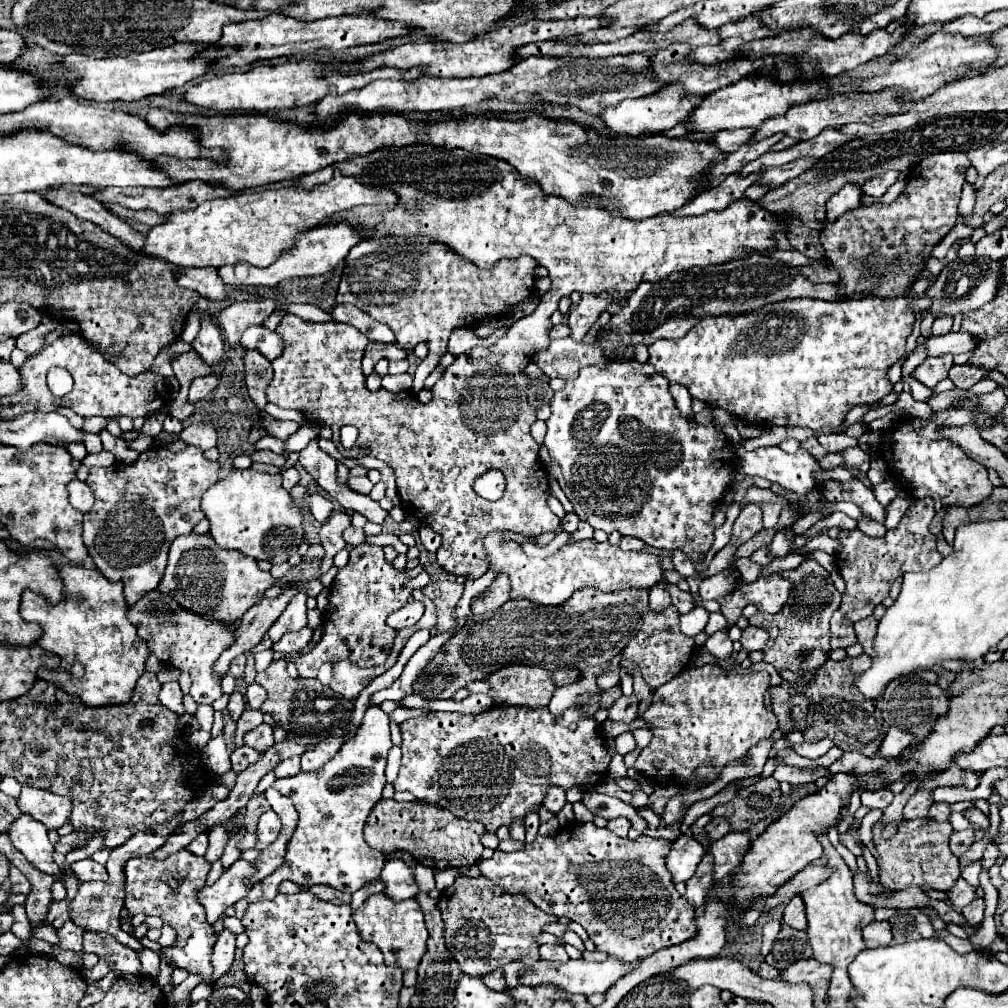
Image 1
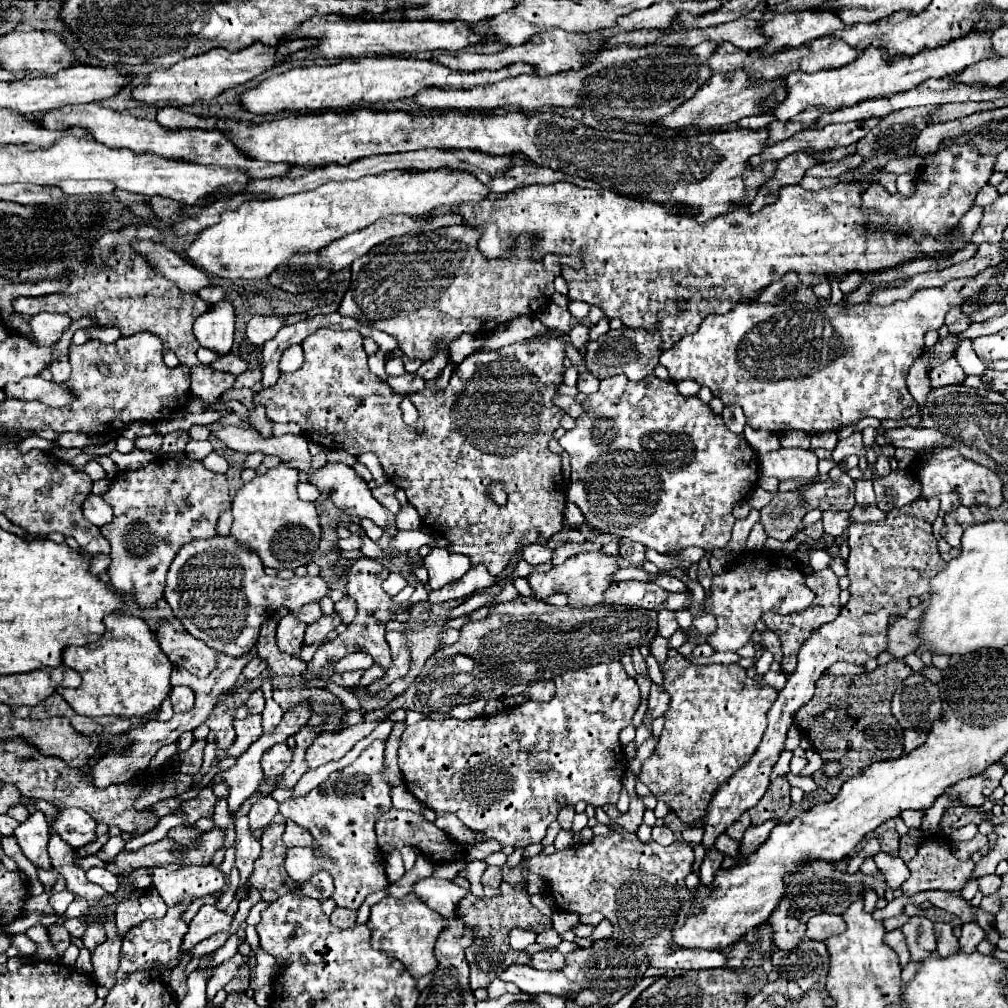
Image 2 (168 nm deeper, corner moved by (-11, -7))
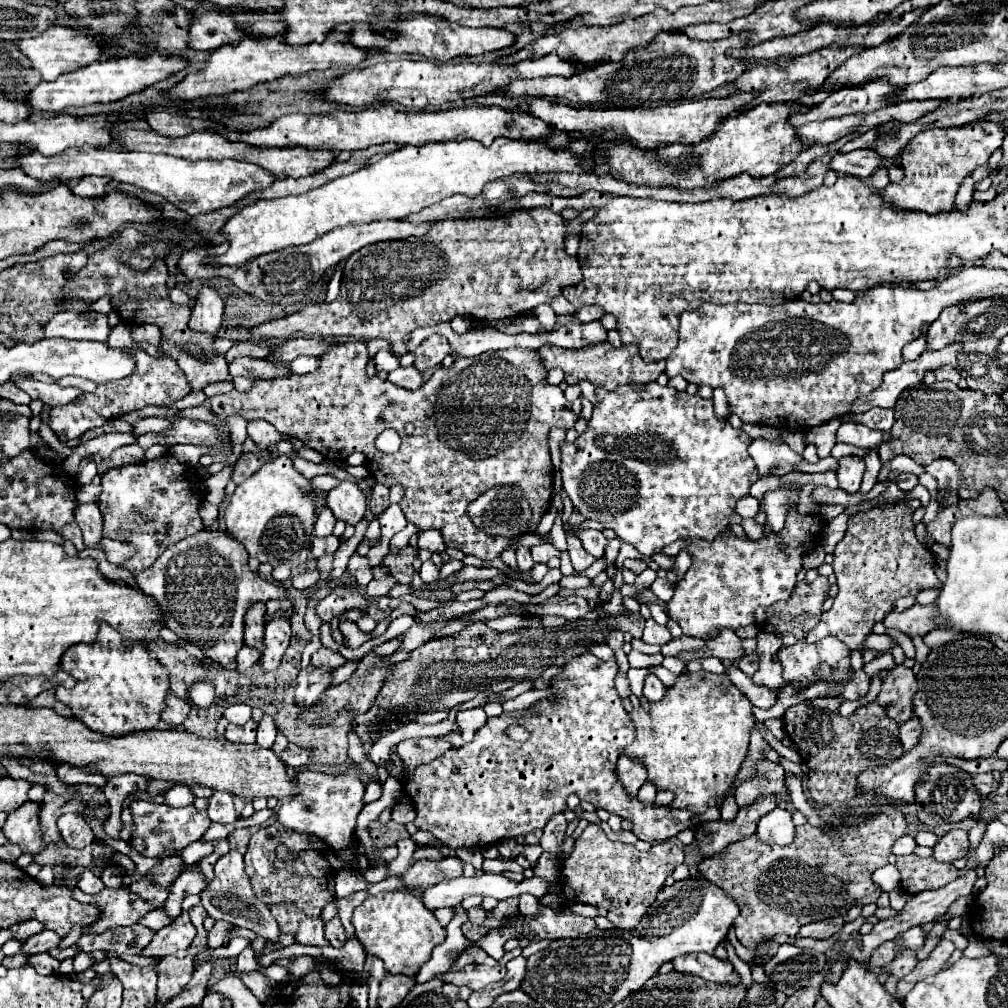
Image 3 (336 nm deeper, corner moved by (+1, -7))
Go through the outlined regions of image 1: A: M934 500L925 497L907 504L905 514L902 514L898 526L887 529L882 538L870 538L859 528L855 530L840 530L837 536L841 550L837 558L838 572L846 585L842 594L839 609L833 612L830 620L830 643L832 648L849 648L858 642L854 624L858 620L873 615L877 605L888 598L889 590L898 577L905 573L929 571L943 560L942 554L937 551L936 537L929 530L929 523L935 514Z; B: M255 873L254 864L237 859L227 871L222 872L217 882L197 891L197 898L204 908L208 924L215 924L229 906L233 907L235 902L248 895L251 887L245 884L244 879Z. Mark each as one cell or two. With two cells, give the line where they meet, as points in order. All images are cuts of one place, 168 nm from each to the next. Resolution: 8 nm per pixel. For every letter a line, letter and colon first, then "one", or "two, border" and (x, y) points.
A: one
B: one

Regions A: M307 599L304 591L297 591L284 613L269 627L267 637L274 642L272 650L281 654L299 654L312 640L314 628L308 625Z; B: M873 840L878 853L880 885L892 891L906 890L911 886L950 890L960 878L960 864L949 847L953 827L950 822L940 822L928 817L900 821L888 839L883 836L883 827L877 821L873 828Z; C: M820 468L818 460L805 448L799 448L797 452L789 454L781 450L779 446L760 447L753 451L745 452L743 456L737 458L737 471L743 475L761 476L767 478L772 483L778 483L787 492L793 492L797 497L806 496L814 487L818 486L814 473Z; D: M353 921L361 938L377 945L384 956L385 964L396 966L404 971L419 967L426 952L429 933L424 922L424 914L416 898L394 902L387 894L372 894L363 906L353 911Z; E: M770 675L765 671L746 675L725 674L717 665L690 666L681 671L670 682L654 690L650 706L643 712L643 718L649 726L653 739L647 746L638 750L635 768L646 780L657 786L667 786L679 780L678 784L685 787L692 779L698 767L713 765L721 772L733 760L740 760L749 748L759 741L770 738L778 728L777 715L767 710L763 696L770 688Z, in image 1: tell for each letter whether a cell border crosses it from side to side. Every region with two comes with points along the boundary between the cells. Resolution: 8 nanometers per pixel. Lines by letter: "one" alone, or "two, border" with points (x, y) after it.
A: two, border (307, 625), (296, 631), (285, 633), (274, 642)
B: one
C: one
D: one
E: one

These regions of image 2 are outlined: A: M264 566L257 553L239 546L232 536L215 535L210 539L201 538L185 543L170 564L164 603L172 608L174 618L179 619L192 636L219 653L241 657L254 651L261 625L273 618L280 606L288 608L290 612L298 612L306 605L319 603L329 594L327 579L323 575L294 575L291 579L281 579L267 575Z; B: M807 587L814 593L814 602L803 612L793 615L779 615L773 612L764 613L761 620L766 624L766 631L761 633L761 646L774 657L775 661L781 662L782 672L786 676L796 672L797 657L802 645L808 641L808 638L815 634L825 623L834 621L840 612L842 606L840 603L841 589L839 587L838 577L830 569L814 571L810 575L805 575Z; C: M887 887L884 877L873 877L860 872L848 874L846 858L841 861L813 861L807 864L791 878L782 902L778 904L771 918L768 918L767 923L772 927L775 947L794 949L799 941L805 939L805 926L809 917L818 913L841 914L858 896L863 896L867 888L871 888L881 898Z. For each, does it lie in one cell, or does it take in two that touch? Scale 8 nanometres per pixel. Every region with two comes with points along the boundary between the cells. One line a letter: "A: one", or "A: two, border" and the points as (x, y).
A: one
B: two, border (768, 629), (778, 638), (782, 651), (781, 661)
C: one

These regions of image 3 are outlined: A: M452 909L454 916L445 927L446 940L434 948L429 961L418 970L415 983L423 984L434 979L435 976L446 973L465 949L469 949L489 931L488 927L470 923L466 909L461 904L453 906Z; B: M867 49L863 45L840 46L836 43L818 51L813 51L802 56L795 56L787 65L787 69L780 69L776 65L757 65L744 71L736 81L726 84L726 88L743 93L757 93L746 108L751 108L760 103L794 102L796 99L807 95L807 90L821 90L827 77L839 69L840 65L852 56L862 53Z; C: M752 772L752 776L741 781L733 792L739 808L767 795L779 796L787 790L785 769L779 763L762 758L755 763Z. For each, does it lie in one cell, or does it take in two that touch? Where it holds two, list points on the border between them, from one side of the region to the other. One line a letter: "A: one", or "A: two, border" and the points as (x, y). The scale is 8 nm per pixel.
A: two, border (468, 921), (460, 929), (473, 944)
B: one
C: one

